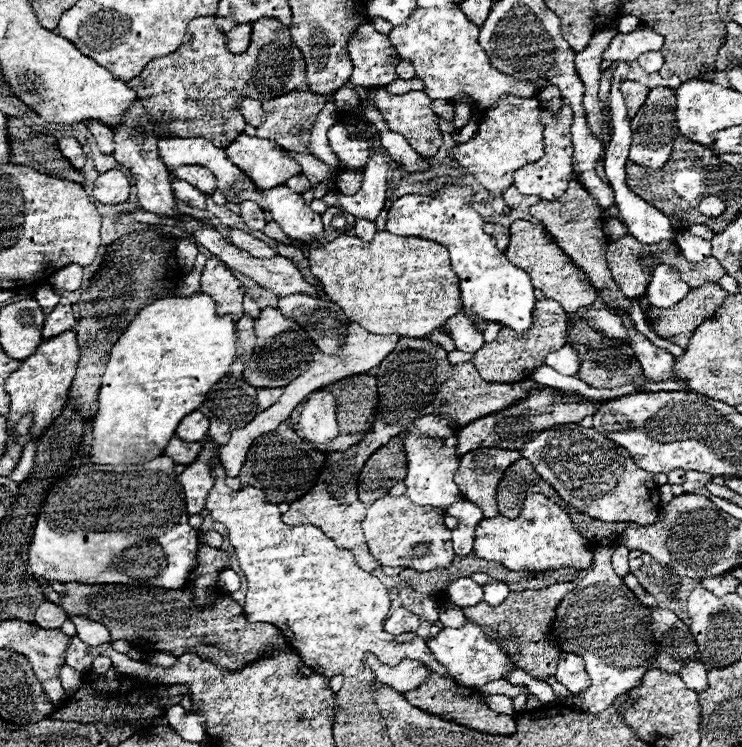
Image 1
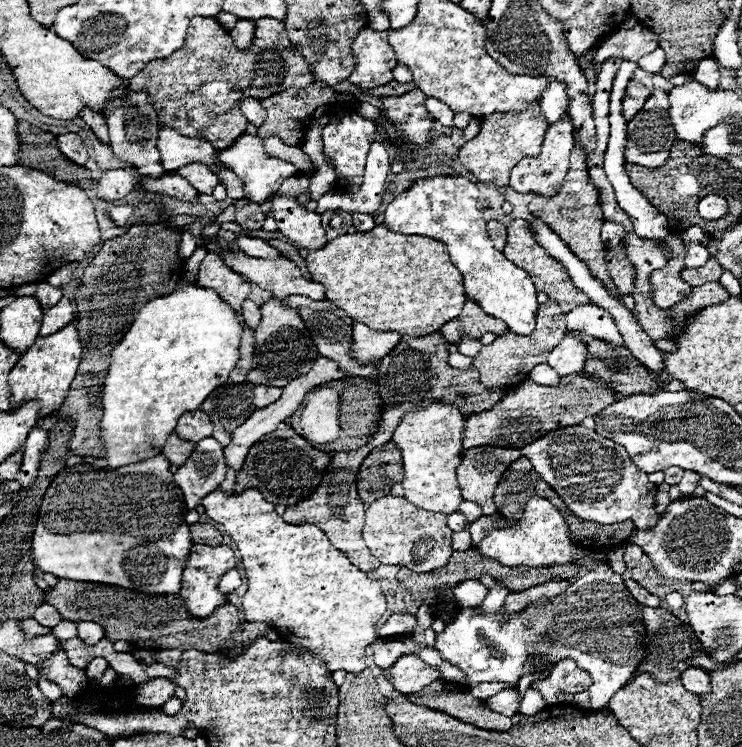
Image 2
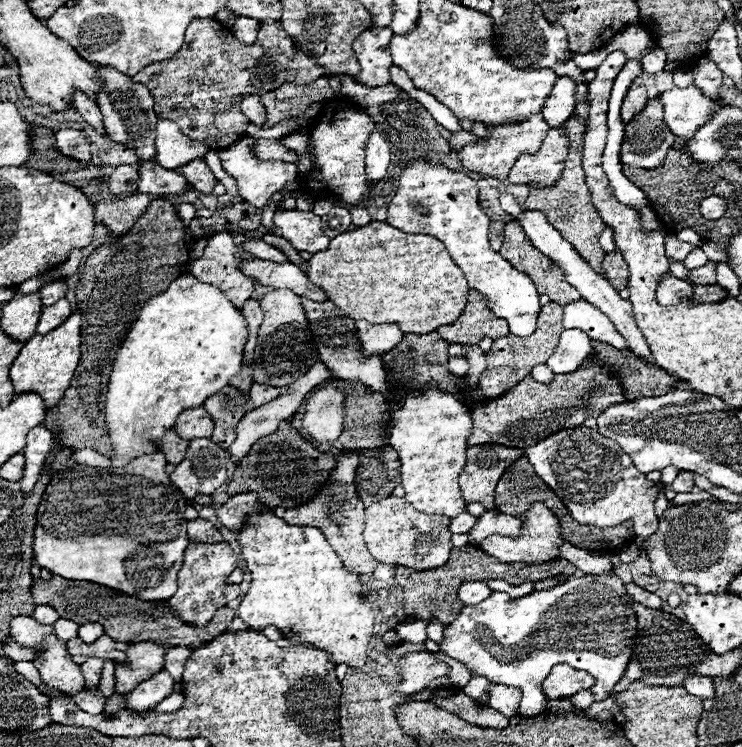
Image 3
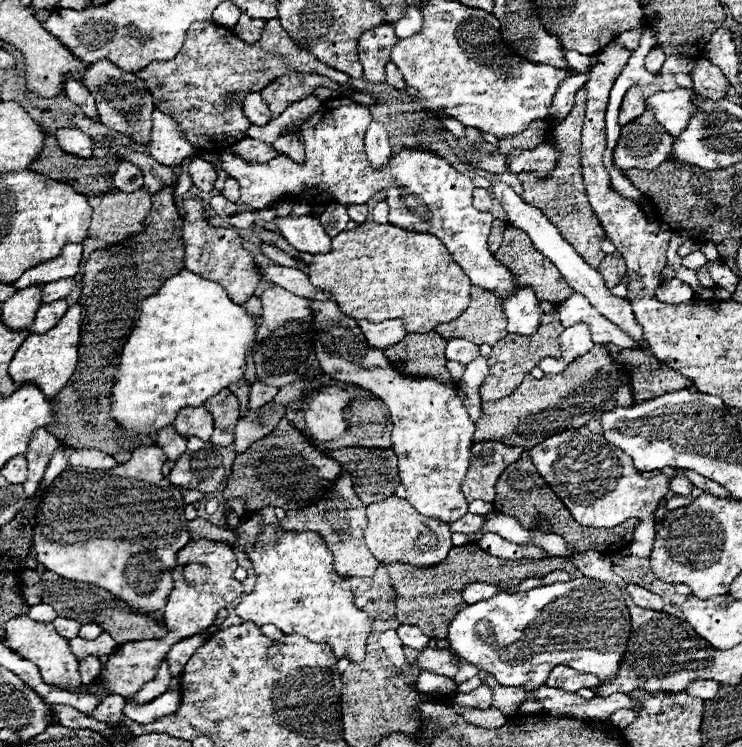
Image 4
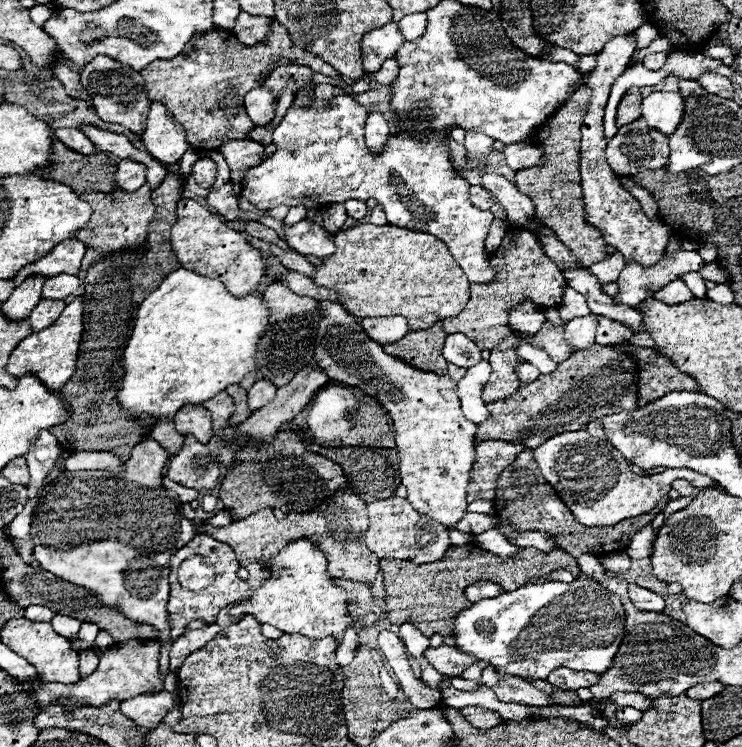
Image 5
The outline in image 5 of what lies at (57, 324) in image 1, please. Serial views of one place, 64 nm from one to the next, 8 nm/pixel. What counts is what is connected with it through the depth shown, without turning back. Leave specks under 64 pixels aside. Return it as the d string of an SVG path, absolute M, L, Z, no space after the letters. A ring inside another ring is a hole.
M40 300L34 312L30 314L32 330L38 332L38 330L44 330L46 326L52 326L60 318L64 308L66 308L64 300Z

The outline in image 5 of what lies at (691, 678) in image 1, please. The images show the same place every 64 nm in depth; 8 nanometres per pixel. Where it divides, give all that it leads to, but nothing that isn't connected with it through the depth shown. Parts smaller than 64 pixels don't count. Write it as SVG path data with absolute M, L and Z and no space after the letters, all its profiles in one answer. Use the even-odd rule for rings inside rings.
M704 682L698 686L692 686L690 690L686 690L686 694L694 700L706 700L706 698L714 698L716 694L720 694L724 688L724 684L720 682Z

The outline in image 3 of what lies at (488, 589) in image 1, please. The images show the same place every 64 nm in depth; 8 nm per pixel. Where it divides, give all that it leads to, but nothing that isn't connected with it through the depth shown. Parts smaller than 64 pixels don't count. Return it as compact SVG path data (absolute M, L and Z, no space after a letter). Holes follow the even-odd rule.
M616 574L582 576L516 600L510 600L506 592L494 592L476 606L464 606L458 618L446 626L440 650L462 662L472 676L518 686L523 692L519 714L534 716L546 710L540 682L558 662L590 672L596 680L592 686L594 702L606 700L626 674L636 636L638 620L622 580Z

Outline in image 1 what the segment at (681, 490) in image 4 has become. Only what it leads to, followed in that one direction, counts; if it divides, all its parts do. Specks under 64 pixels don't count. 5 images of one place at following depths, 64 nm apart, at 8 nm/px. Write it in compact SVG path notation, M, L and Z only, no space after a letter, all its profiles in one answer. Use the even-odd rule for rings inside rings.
M686 472L686 482L684 482L682 486L684 486L684 490L686 490L688 494L692 494L692 492L704 488L706 484L710 484L712 480L714 480L714 476L710 476L710 474L702 474L702 472Z

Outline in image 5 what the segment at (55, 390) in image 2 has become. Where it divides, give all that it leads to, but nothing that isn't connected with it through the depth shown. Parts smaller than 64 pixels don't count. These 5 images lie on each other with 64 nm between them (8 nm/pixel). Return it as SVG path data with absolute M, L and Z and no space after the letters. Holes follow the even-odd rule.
M76 298L74 302L66 306L66 310L60 314L60 318L52 326L48 326L42 332L34 332L26 336L16 346L8 362L8 372L16 378L22 378L24 374L32 374L38 380L42 380L42 384L48 390L52 392L60 390L74 376L80 338L82 338L82 298Z

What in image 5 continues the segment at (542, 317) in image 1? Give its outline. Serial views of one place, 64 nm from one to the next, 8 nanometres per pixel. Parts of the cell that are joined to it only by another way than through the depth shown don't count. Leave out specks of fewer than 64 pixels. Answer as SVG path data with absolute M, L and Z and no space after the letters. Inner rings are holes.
M544 322L538 334L532 336L532 344L546 350L554 362L564 362L572 352L568 352L568 344L562 338L564 326L554 326L552 322ZM506 336L498 346L492 348L492 354L490 354L492 374L482 390L484 402L508 398L510 394L514 394L514 390L518 390L520 382L518 382L516 366L524 364L524 358L520 358L516 354L520 342L522 342L522 338L508 338Z

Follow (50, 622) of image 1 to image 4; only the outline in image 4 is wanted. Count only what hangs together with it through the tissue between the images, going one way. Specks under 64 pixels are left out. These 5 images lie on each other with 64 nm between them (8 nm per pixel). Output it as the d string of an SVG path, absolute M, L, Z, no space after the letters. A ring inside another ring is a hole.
M36 604L36 606L30 608L28 616L34 618L36 622L52 622L58 614L56 614L56 610L54 610L52 606L48 606L48 604Z

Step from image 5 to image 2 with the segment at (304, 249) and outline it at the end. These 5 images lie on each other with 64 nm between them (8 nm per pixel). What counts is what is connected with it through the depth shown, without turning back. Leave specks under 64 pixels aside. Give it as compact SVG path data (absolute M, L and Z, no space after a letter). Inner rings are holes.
M274 194L270 204L282 236L298 244L298 248L306 250L316 250L318 246L326 246L324 242L328 240L320 226L320 214L306 210L294 196Z

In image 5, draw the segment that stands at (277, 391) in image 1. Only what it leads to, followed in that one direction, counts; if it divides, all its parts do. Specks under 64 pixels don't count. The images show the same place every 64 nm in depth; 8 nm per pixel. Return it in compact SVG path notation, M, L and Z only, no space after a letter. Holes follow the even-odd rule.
M258 380L250 390L248 390L248 406L250 410L258 410L262 408L266 402L270 402L274 396L276 396L276 386L272 382L266 382L266 380Z

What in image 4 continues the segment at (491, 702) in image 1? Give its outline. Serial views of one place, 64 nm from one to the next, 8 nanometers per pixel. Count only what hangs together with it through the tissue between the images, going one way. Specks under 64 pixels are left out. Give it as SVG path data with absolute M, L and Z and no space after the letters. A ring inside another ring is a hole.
M486 676L484 684L492 690L492 706L502 710L506 716L512 716L518 706L524 702L526 698L526 692L522 688L516 688L516 686L502 686L498 682L494 682L494 678Z

